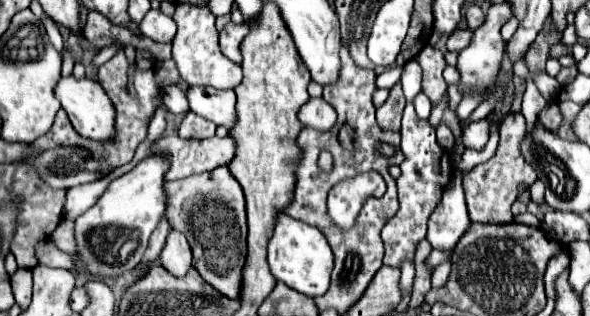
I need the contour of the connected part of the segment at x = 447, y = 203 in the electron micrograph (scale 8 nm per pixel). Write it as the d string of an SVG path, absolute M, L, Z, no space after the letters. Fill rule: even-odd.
M452 155L454 159L454 175L442 195L442 201L438 203L436 211L430 215L428 221L428 243L432 249L454 249L462 233L466 233L470 225L466 201L464 201L464 189L462 189L462 173L456 167L460 163L458 155Z

